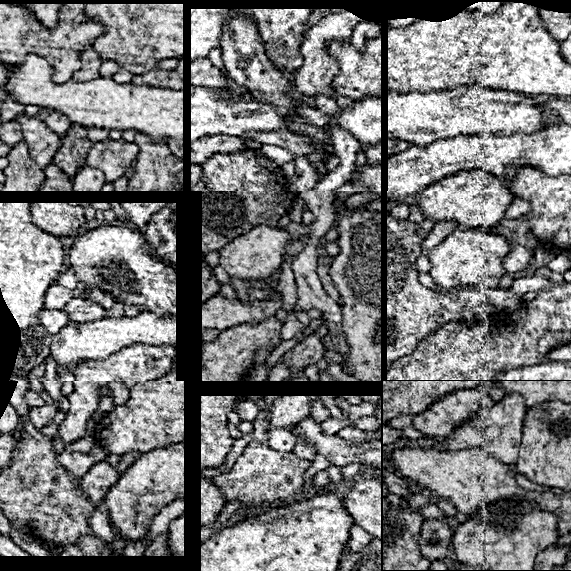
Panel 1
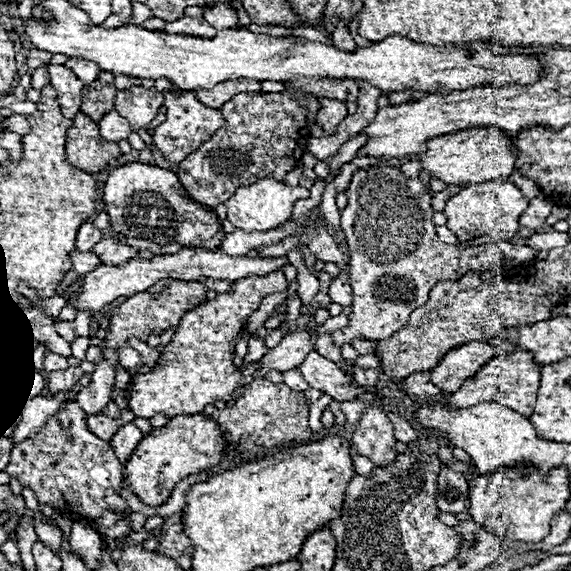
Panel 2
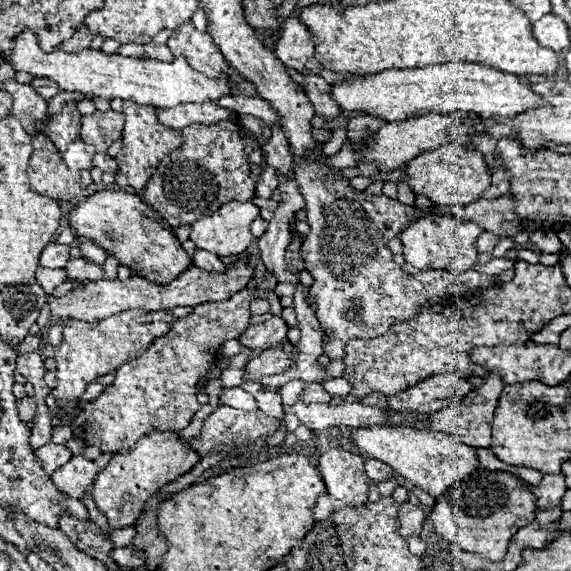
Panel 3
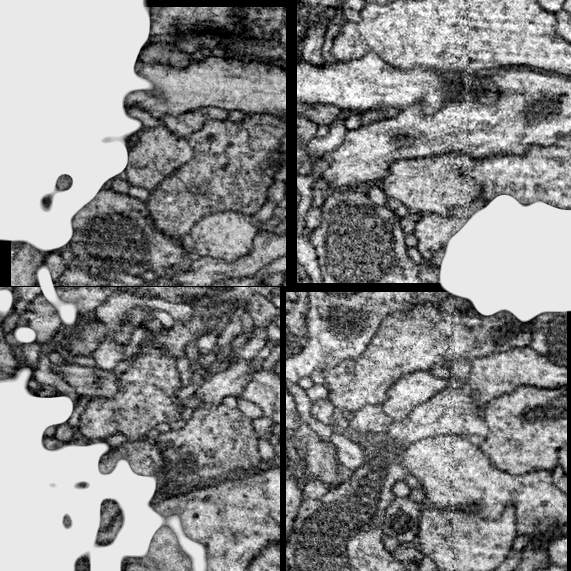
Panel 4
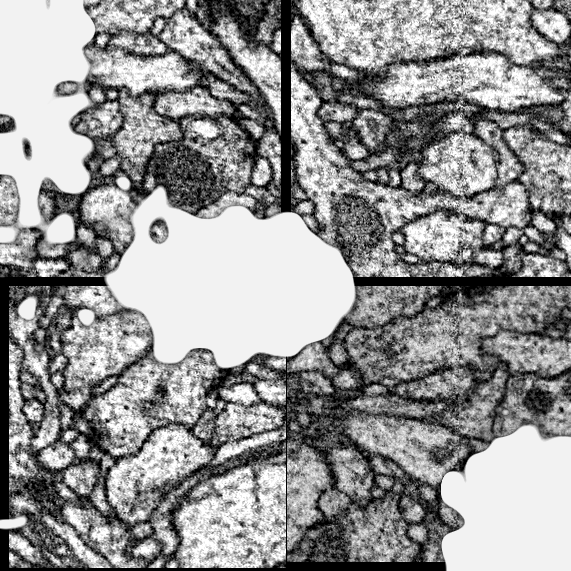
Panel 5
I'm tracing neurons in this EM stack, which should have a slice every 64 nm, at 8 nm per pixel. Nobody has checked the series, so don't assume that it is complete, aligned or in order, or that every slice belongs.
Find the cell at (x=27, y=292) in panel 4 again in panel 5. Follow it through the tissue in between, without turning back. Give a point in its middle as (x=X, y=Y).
(x=45, y=270)

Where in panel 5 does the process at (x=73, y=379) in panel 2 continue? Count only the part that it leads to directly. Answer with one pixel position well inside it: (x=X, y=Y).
(x=34, y=411)

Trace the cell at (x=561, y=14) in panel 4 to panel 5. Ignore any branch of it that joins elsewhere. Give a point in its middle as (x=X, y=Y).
(x=555, y=26)

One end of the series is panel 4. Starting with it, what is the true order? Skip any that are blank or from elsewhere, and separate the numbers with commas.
4, 2, 1, 3, 5

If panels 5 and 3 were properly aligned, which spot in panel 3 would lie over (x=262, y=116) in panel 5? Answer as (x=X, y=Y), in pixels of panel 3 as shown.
(x=267, y=125)

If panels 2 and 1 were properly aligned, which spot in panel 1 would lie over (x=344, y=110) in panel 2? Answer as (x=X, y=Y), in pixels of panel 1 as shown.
(x=323, y=165)

